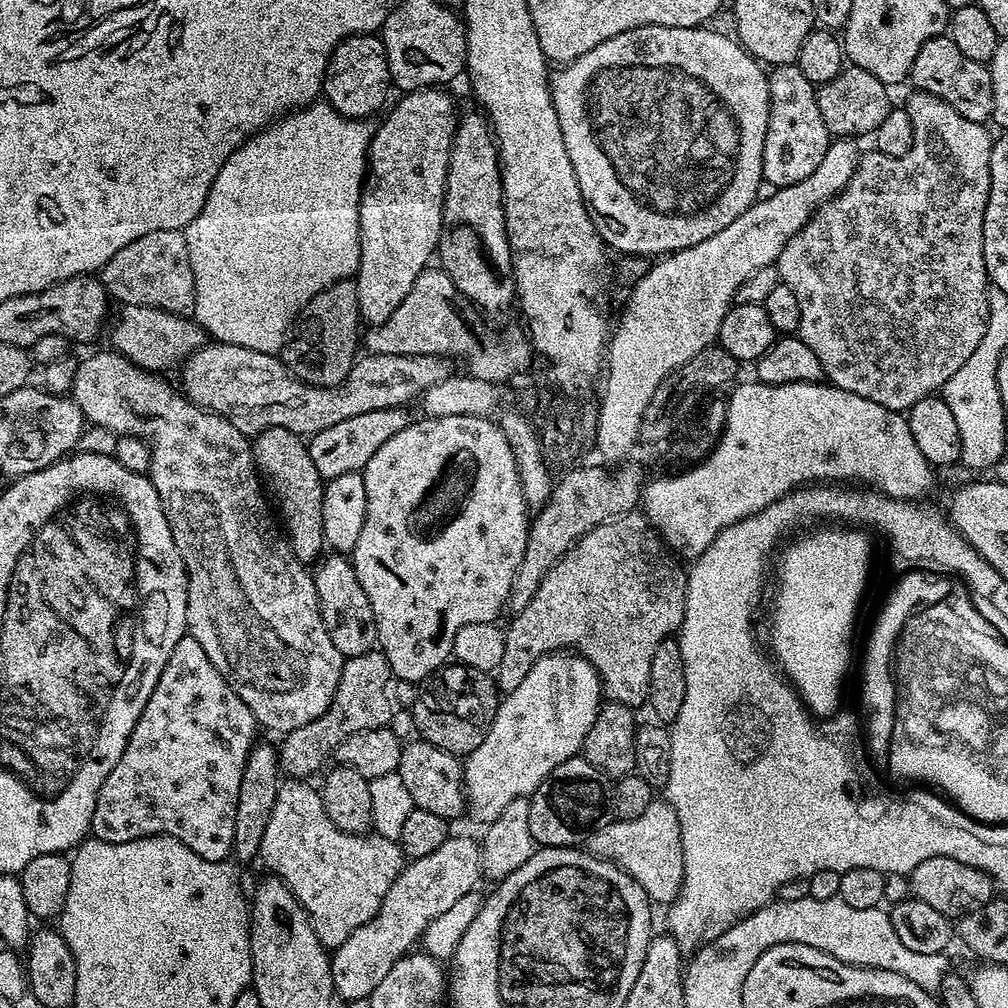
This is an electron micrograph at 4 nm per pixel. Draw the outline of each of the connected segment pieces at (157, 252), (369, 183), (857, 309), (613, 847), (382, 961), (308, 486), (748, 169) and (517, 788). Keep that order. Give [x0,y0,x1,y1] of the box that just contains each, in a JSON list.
[[98,230,196,316],[355,87,458,326],[775,90,993,414],[586,798,684,905],[331,835,482,1001],[250,428,326,565],[551,24,770,258],[463,650,602,822]]

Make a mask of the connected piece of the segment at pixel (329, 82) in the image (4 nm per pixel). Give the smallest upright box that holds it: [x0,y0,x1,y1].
[322,34,392,120]

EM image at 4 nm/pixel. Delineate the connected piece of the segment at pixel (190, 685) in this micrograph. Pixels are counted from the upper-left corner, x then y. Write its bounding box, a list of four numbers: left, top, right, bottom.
[91,634,258,860]

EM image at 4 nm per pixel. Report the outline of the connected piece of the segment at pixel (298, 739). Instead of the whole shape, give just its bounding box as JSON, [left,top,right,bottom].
[279,650,392,778]

